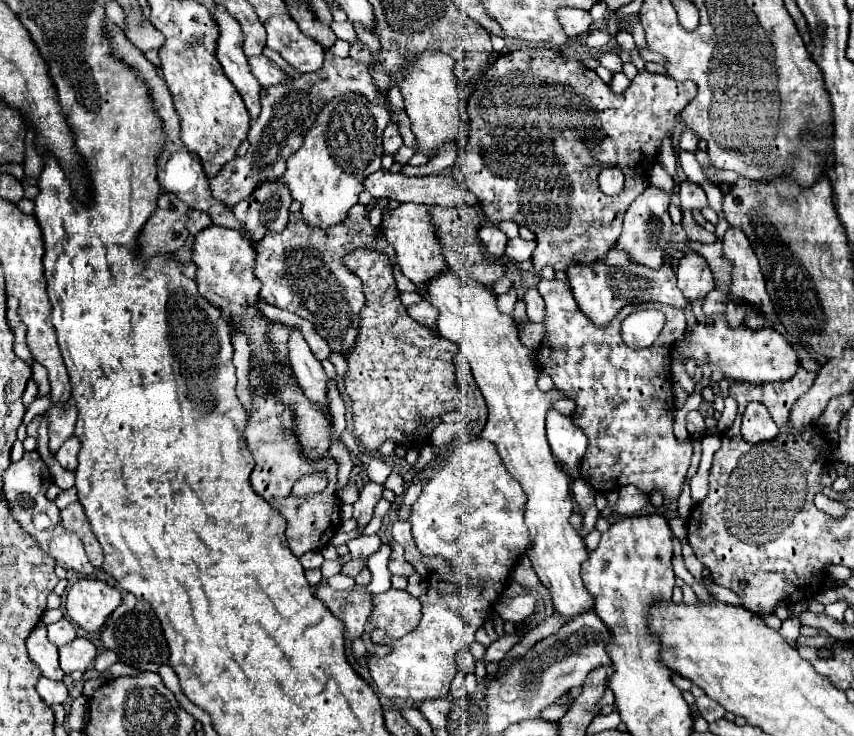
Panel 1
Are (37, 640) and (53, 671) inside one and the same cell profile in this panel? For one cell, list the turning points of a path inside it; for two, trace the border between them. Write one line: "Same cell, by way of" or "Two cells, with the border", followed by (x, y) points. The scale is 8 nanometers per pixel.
Same cell, by way of (33, 647)

